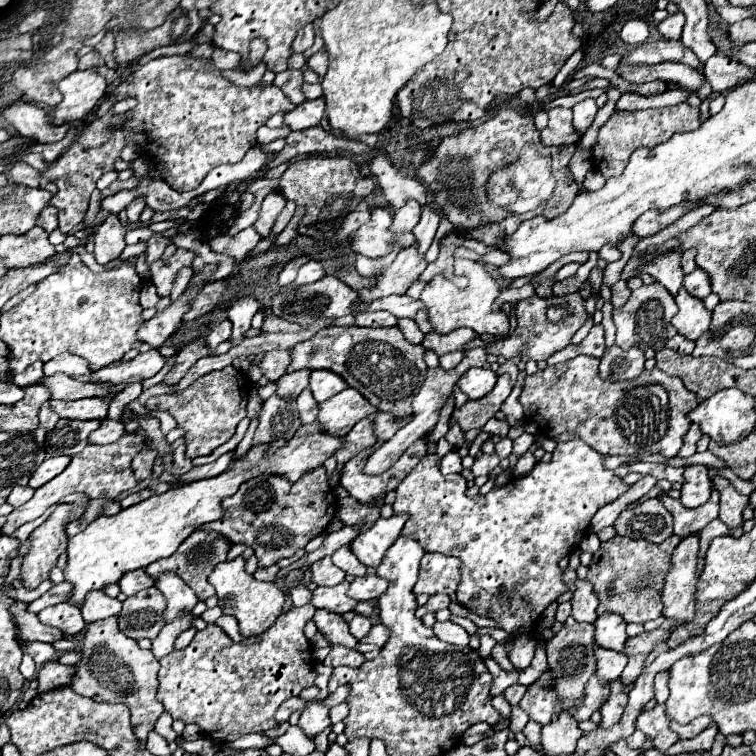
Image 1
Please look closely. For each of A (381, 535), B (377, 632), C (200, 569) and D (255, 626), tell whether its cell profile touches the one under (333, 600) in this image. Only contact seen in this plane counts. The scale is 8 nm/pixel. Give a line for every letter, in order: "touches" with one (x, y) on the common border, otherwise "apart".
A: apart
B: apart
C: apart
D: apart

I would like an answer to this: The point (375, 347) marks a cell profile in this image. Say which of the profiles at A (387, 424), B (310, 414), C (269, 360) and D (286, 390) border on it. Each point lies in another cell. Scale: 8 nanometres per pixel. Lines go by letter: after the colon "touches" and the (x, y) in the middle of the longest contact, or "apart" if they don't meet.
A: touches (394, 415)
B: apart
C: touches (290, 360)
D: touches (299, 370)

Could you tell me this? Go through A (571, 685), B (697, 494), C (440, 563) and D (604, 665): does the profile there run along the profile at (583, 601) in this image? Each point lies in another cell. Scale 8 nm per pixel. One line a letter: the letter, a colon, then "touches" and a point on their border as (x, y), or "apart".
A: touches (580, 621)
B: apart
C: apart
D: apart

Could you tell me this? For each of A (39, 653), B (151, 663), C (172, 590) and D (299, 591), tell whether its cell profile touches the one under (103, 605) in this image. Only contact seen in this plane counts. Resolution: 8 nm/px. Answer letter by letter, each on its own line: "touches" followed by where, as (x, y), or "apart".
A: apart
B: touches (101, 619)
C: apart
D: apart

